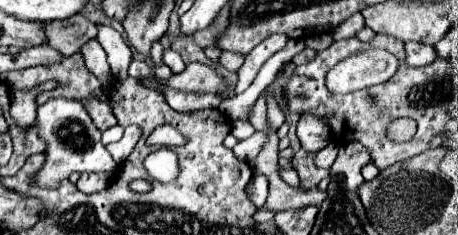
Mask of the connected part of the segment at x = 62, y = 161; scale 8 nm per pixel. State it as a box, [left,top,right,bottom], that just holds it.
[35,98,113,188]

